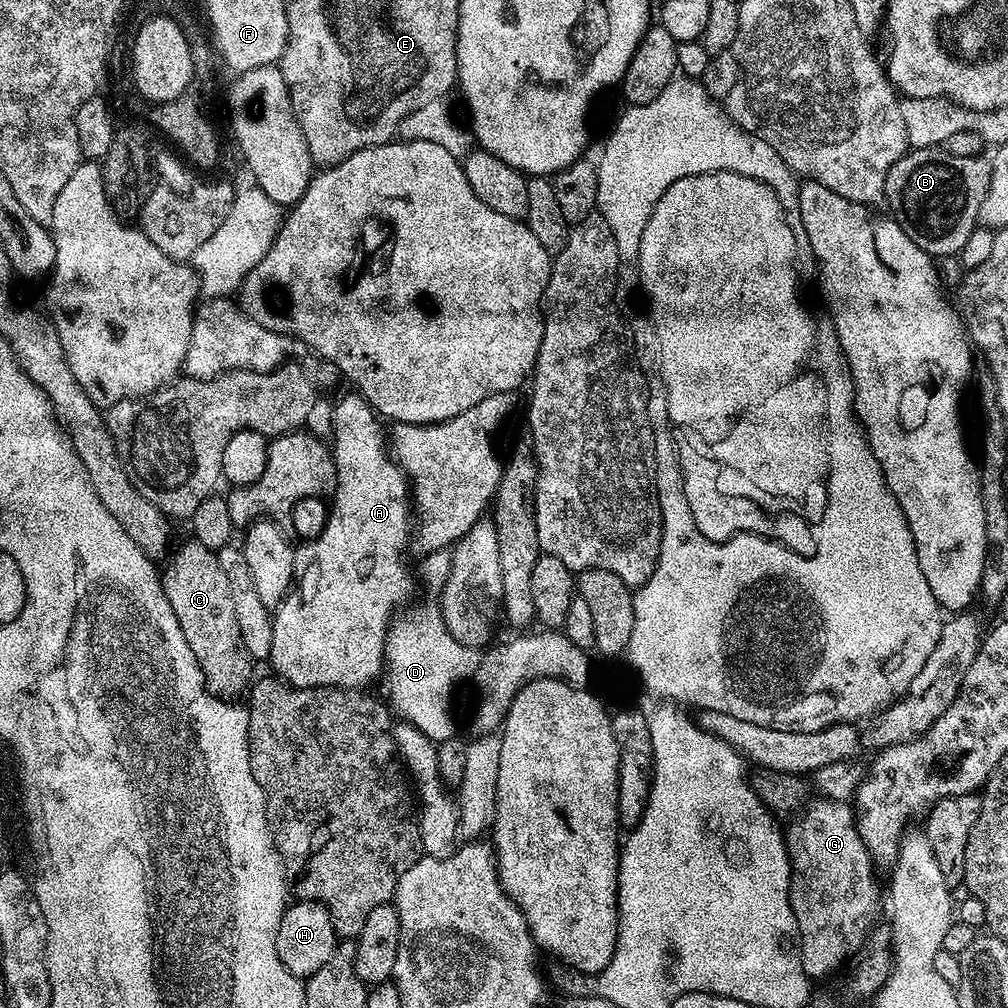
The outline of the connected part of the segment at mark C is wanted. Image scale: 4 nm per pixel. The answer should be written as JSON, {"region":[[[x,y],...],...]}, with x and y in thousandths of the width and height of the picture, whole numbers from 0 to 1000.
{"region":[[[193,534],[173,548],[166,553],[167,561],[163,567],[161,563],[157,572],[169,597],[169,605],[173,605],[175,610],[175,620],[181,625],[185,641],[188,641],[196,657],[202,681],[208,689],[218,694],[233,695],[247,686],[252,656],[236,625],[236,609],[232,609],[232,592],[228,589],[224,565],[220,565],[217,551],[197,540]]]}

